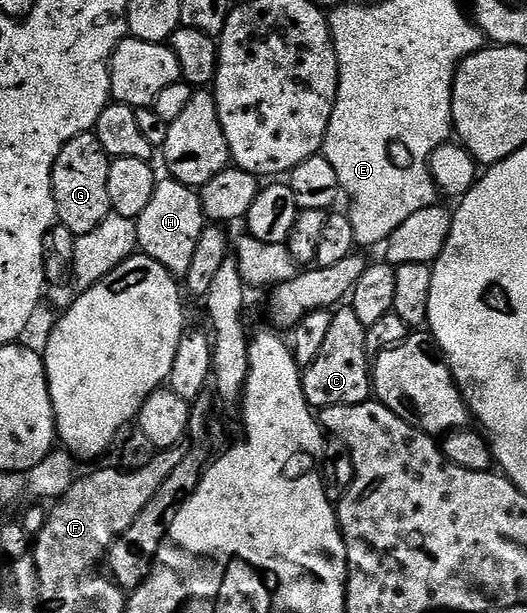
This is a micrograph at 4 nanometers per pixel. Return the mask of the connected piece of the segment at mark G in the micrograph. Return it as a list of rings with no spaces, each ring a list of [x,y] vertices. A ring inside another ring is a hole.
[[[93,133],[72,137],[72,141],[68,141],[60,149],[60,157],[56,157],[52,189],[57,222],[67,227],[76,237],[92,233],[92,229],[96,229],[96,225],[100,225],[112,213],[108,197],[108,169],[111,162],[110,154]]]

